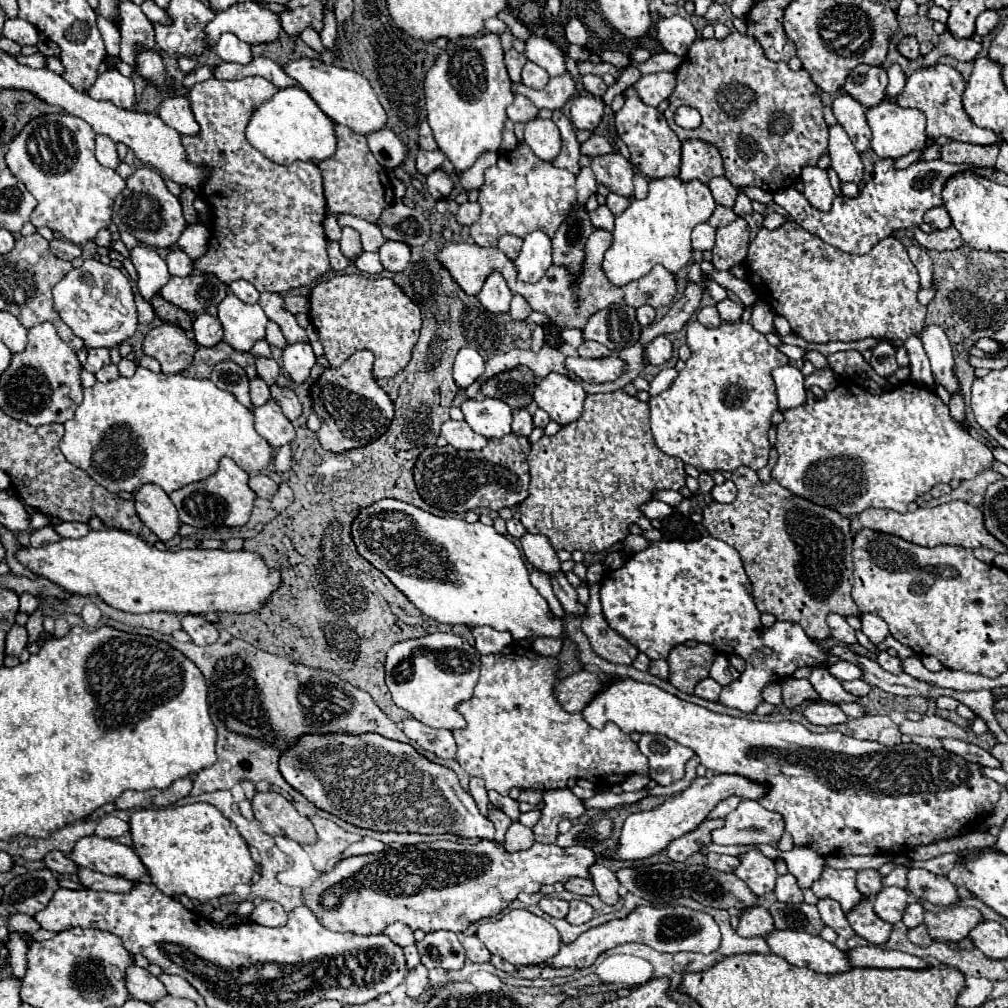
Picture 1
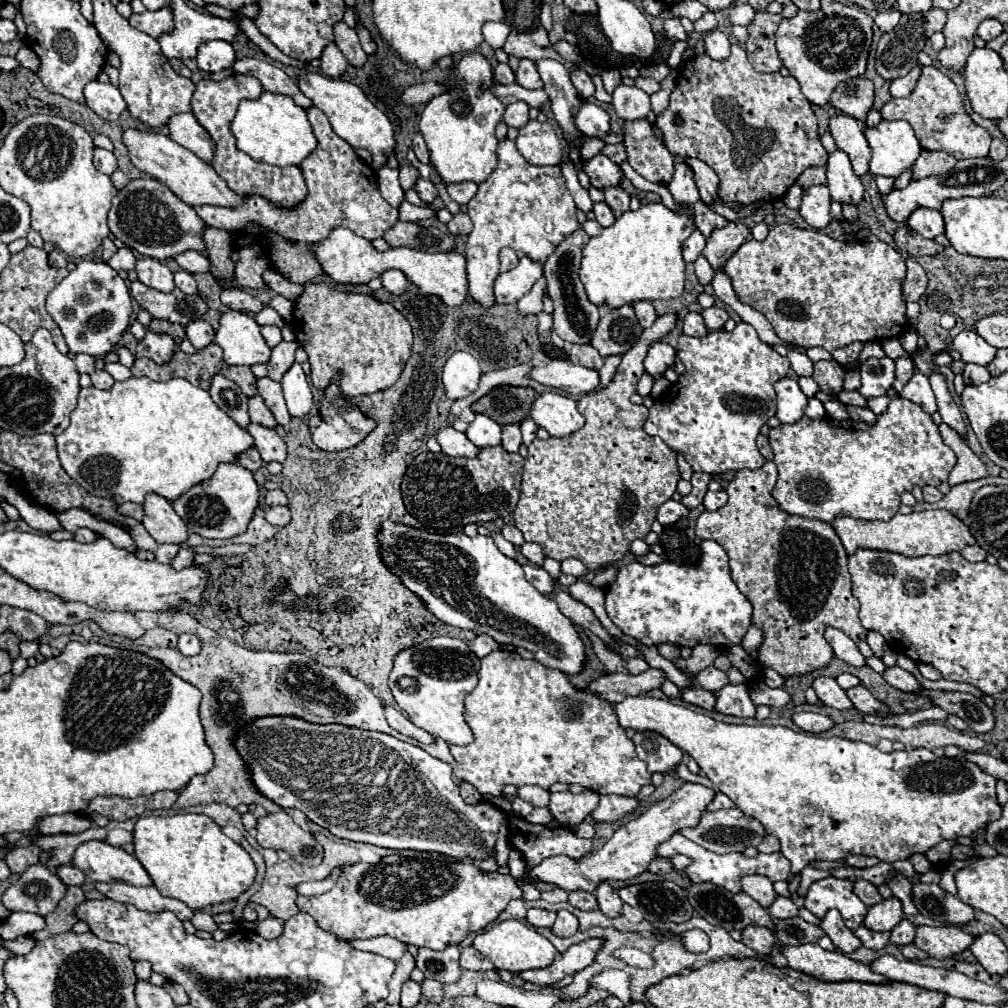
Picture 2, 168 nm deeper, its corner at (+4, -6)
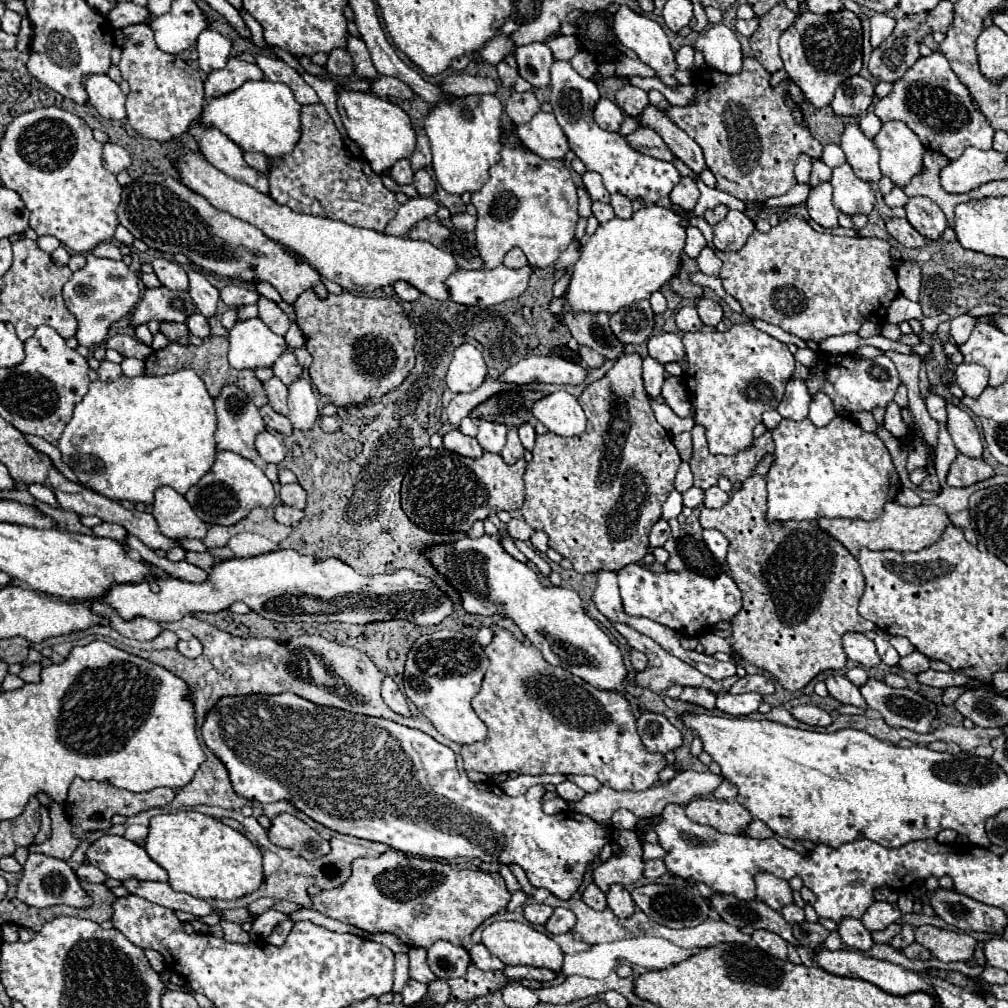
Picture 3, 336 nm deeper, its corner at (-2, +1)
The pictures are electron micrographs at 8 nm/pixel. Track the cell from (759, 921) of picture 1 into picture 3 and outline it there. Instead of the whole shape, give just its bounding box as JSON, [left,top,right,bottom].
[752,931,786,959]

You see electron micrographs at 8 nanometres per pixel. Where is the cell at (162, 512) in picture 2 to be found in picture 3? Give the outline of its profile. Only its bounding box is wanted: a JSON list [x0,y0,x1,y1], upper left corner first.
[152,487,206,539]

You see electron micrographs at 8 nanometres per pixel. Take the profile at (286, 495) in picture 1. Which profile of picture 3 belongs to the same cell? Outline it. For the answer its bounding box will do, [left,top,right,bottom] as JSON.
[274,505,304,525]

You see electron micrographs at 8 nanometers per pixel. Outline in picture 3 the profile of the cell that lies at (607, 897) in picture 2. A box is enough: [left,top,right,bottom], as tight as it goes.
[606,885,634,919]

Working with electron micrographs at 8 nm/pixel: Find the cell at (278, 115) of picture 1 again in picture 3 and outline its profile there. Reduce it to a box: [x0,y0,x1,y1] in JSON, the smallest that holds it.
[198,81,302,157]

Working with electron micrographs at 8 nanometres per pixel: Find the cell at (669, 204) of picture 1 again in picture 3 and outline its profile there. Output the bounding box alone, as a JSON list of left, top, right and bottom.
[564,205,686,313]

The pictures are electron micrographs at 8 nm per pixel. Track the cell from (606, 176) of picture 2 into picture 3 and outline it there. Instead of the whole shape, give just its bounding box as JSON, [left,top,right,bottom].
[550,61,680,203]

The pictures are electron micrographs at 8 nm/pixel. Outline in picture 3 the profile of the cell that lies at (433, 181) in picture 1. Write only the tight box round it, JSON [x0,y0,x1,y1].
[412,169,436,197]

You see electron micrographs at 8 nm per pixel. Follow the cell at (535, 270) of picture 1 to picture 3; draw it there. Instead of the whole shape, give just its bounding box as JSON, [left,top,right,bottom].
[444,265,532,307]

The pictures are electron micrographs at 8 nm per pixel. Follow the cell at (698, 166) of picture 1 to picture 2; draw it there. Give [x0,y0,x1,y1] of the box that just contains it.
[668,160,700,206]

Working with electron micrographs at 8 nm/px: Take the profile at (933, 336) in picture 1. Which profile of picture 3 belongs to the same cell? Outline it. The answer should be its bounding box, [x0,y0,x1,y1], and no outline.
[948,405,982,457]

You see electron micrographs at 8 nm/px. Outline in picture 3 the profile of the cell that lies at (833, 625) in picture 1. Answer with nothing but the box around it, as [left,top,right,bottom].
[844,633,880,667]

